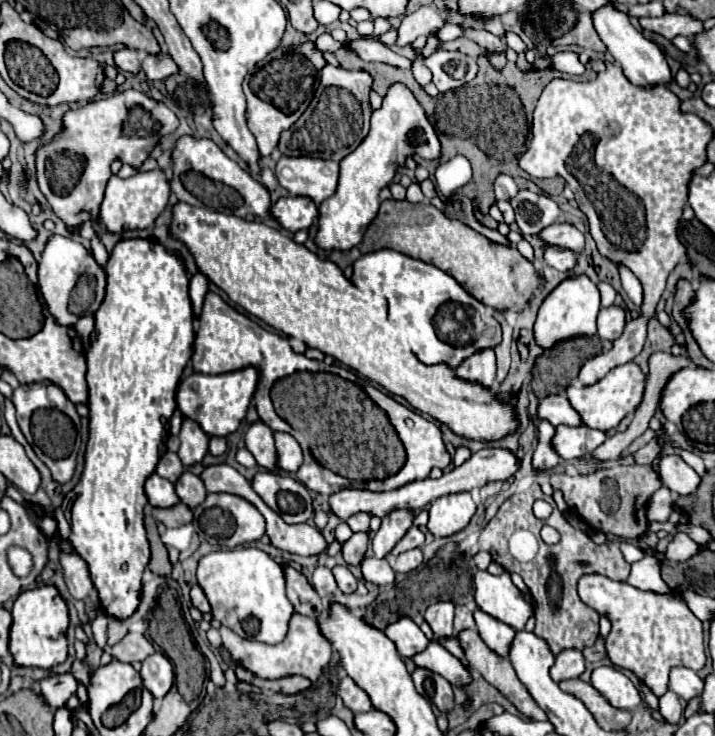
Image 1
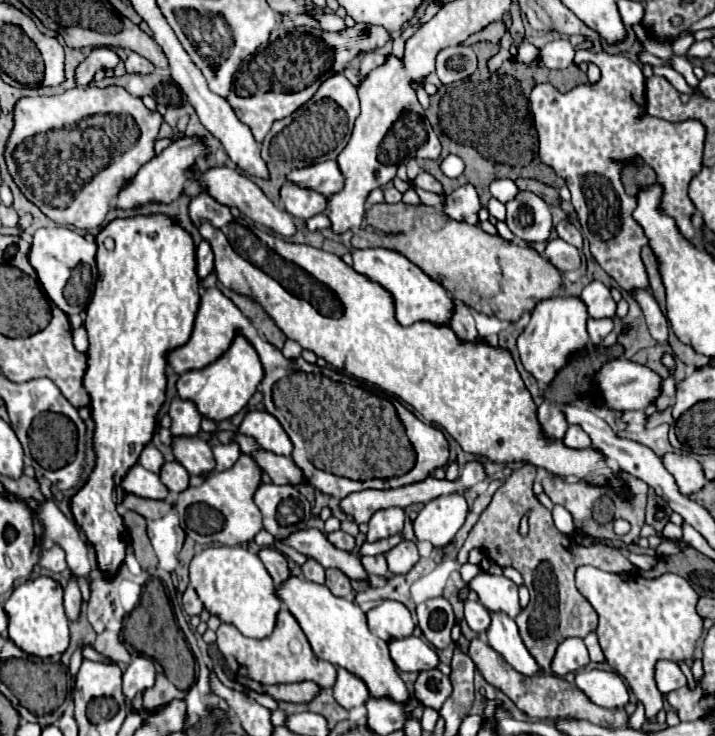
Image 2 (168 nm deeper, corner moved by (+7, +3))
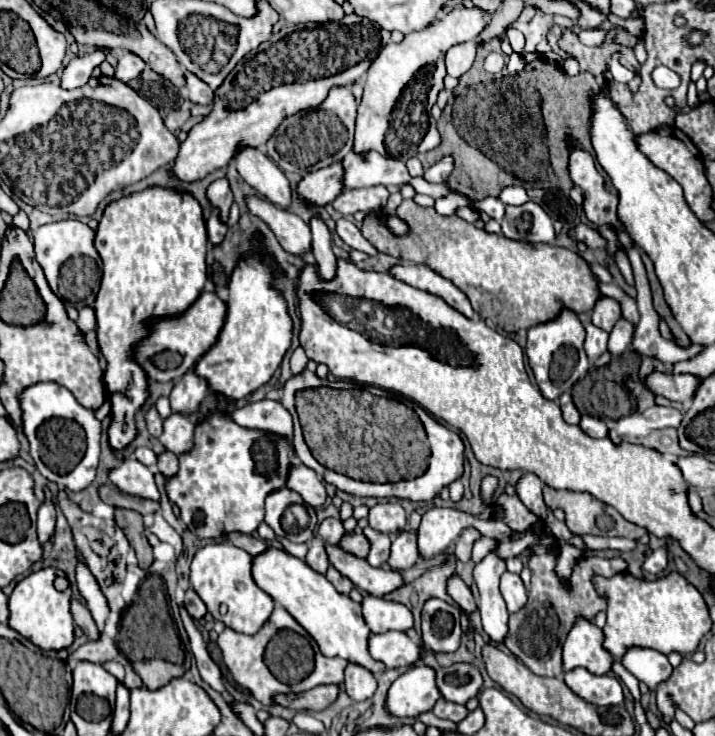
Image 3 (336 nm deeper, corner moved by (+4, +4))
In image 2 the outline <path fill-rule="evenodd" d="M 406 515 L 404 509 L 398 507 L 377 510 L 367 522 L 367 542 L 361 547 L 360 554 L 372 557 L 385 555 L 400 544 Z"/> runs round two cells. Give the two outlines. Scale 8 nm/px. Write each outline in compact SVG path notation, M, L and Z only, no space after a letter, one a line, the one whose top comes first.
M398 507L377 510L367 522L367 542L373 543L402 533L406 515L404 509Z
M400 533L384 538L383 540L377 540L373 543L365 542L365 544L361 547L360 554L372 557L378 556L379 554L385 555L391 548L394 548L394 546L400 544L402 539L403 536L402 533Z

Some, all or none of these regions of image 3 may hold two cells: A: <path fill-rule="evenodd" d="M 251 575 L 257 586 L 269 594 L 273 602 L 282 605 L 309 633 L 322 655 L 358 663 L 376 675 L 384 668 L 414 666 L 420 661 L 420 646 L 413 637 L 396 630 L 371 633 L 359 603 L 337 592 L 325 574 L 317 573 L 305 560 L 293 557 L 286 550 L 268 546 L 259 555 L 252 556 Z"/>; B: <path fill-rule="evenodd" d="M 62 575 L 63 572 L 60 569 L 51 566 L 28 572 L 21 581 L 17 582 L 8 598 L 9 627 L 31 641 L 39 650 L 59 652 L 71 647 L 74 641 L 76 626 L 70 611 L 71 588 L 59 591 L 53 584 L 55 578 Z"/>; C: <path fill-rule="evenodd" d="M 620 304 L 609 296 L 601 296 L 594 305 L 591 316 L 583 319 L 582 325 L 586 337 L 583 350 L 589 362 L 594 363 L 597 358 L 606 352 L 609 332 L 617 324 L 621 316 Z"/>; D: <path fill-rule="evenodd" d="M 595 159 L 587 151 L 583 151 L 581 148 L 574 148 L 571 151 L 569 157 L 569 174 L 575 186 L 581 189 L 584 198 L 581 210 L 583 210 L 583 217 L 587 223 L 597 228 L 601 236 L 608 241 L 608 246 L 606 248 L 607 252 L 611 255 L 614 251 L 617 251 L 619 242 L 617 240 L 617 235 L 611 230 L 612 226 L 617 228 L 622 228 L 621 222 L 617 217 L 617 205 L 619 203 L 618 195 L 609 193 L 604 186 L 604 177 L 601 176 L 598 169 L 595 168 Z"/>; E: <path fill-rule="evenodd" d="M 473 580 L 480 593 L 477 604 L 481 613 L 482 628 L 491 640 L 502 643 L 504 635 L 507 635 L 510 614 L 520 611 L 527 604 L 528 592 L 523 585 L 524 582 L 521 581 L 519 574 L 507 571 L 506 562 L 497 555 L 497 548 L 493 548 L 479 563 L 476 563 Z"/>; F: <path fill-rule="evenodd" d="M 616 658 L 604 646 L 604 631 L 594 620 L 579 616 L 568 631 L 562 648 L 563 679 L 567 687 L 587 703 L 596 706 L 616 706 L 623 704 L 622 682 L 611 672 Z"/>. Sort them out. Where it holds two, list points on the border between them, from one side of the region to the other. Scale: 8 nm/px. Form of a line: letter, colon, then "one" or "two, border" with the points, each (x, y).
A: two, border (371, 634), (366, 639), (368, 653), (384, 667)
B: one
C: two, border (590, 317), (589, 319), (596, 326), (608, 332)
D: one
E: two, border (506, 569), (500, 575), (499, 592), (509, 614)
F: two, border (564, 672), (571, 668), (582, 667), (595, 674), (610, 673)

